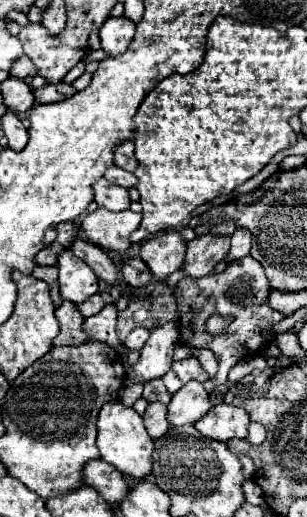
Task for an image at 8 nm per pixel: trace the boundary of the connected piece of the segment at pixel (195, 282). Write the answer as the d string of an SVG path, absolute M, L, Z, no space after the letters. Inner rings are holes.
M243 257L239 261L233 261L223 273L209 273L201 279L183 277L179 281L173 295L179 303L181 343L189 343L193 347L205 347L213 351L213 355L219 361L219 371L215 377L217 387L227 383L227 373L231 367L235 367L247 355L259 355L267 347L267 343L275 339L271 327L279 323L283 315L267 305L267 295L271 291L267 287L269 283L263 273L263 267L253 257ZM211 315L233 319L227 331L223 331L223 337L213 337L207 333L205 321Z

